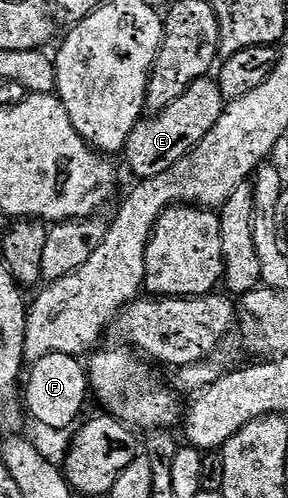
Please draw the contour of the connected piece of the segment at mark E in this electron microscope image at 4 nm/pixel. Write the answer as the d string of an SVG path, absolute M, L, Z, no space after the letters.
M202 76L176 102L163 112L155 112L139 120L138 124L128 134L128 142L124 149L126 164L135 172L138 180L156 178L156 174L164 174L168 166L176 166L180 158L184 158L200 141L206 137L208 130L220 122L228 101L222 97L222 91L217 79Z

